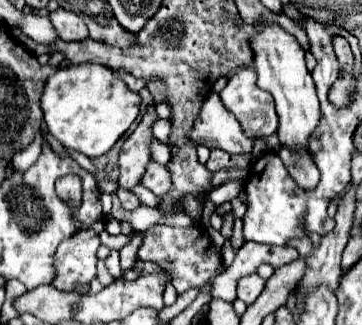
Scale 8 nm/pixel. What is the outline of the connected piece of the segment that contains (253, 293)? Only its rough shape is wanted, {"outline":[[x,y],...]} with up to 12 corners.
{"outline":[[256,273],[238,279],[238,299],[252,305],[266,281]]}

